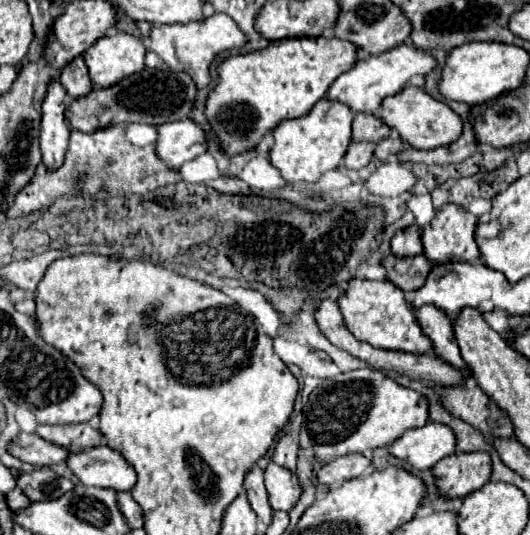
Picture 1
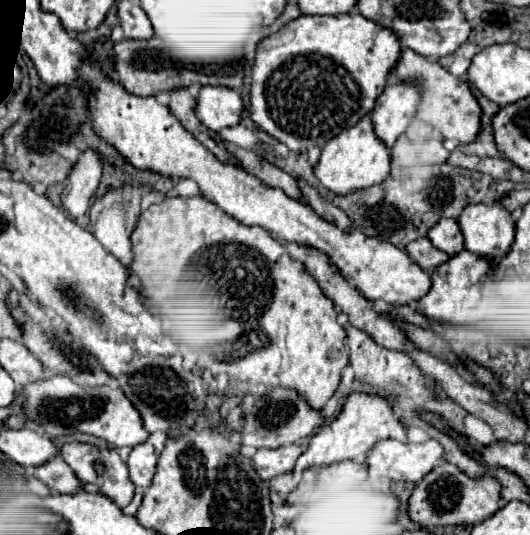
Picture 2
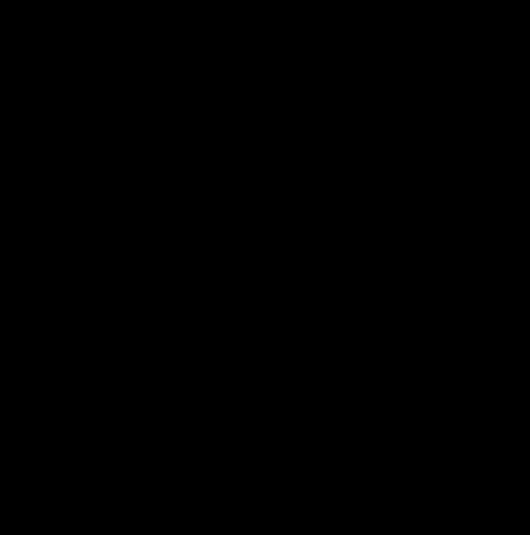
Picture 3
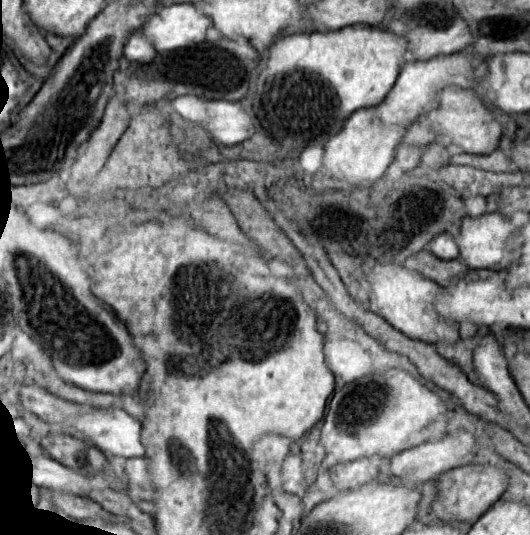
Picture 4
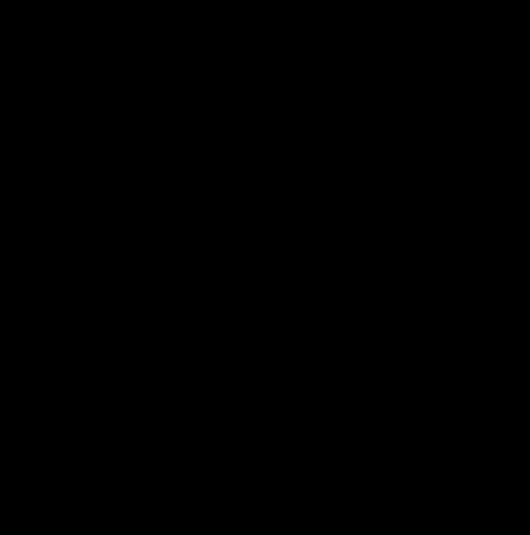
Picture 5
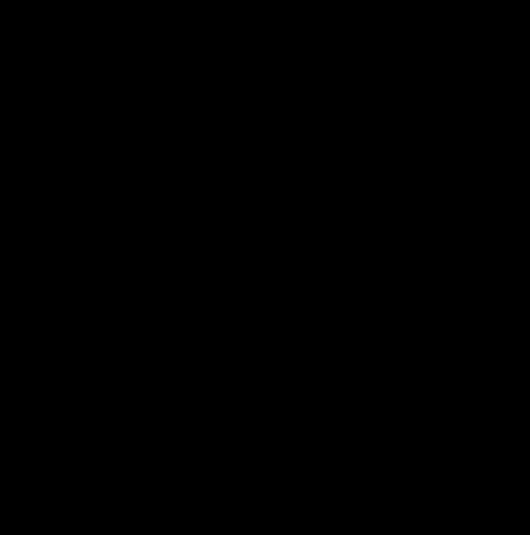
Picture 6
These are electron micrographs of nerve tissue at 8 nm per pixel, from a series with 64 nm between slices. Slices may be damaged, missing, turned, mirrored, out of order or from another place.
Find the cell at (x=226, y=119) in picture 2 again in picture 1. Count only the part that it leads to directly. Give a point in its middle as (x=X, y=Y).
(x=178, y=142)

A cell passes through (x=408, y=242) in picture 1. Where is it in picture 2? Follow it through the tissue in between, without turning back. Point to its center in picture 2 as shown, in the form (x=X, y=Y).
(x=447, y=237)

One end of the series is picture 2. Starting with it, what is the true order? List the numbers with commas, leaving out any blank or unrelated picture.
2, 4, 1

